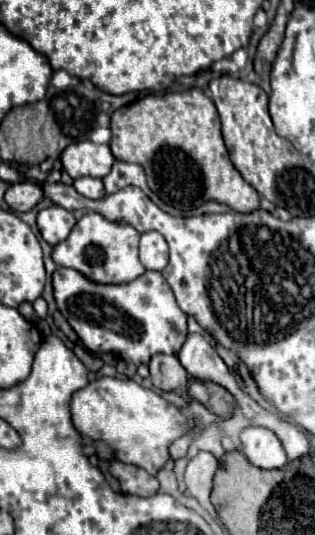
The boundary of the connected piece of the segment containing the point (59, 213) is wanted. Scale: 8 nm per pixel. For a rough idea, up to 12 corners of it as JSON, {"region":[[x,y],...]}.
{"region":[[63,207],[37,213],[39,233],[49,245],[67,239],[73,213]]}

